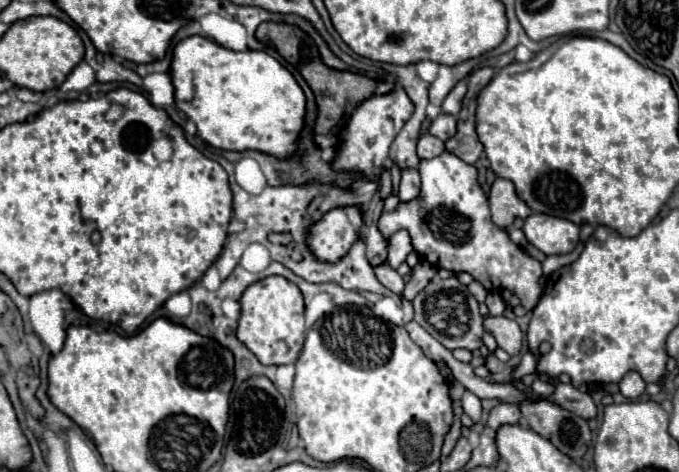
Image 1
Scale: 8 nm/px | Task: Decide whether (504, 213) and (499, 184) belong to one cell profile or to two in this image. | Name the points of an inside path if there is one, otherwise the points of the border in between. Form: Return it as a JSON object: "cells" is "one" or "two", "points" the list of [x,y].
{"cells":"one","points":[[495,199]]}

